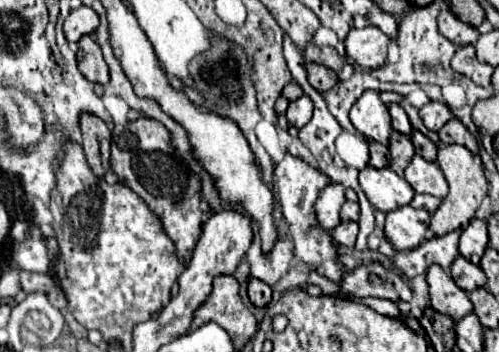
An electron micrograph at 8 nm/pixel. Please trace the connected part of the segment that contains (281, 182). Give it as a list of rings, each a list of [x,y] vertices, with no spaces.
[[[285,153],[285,157],[279,163],[275,163],[273,175],[277,177],[277,195],[279,195],[279,201],[283,207],[285,221],[289,225],[289,233],[295,241],[295,255],[301,261],[313,265],[319,275],[323,275],[331,281],[339,281],[343,273],[337,263],[335,241],[329,237],[331,231],[323,231],[315,225],[315,213],[313,213],[313,203],[315,203],[319,191],[325,189],[327,185],[331,185],[329,177],[325,177],[319,169],[311,167],[309,163],[305,163],[303,159],[299,159],[291,153]]]

